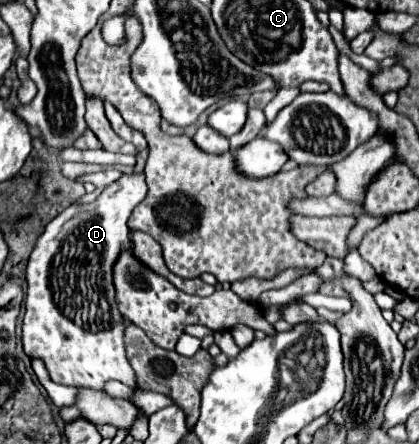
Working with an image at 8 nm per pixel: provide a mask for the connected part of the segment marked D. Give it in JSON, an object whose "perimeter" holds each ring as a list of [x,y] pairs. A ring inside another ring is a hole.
{"perimeter":[[[122,175],[112,183],[94,203],[70,205],[40,235],[26,267],[26,315],[22,323],[24,351],[32,359],[44,361],[48,375],[54,383],[102,389],[106,381],[120,381],[128,387],[136,385],[134,369],[128,363],[124,349],[124,317],[116,307],[116,289],[112,281],[112,269],[118,255],[130,247],[130,229],[126,225],[132,209],[146,197],[144,175]]]}

